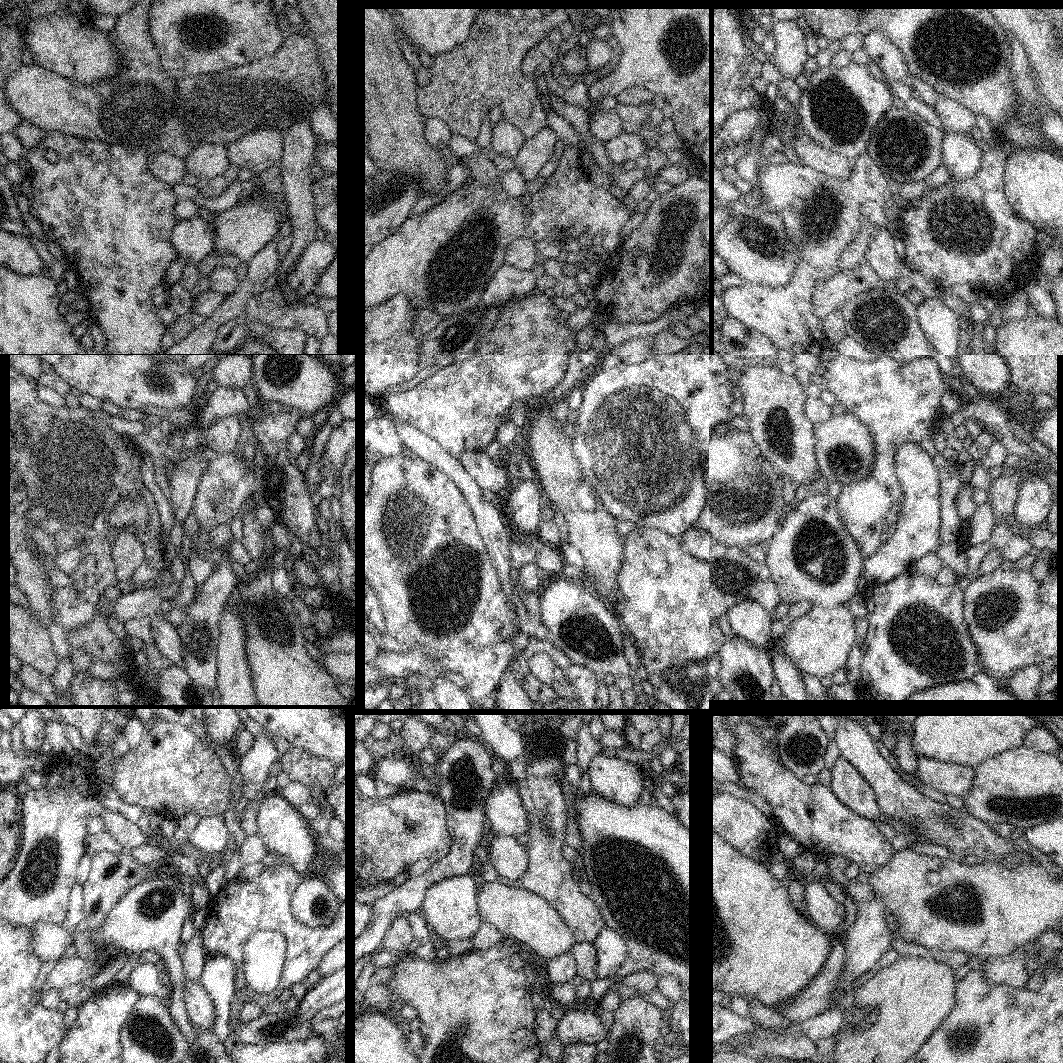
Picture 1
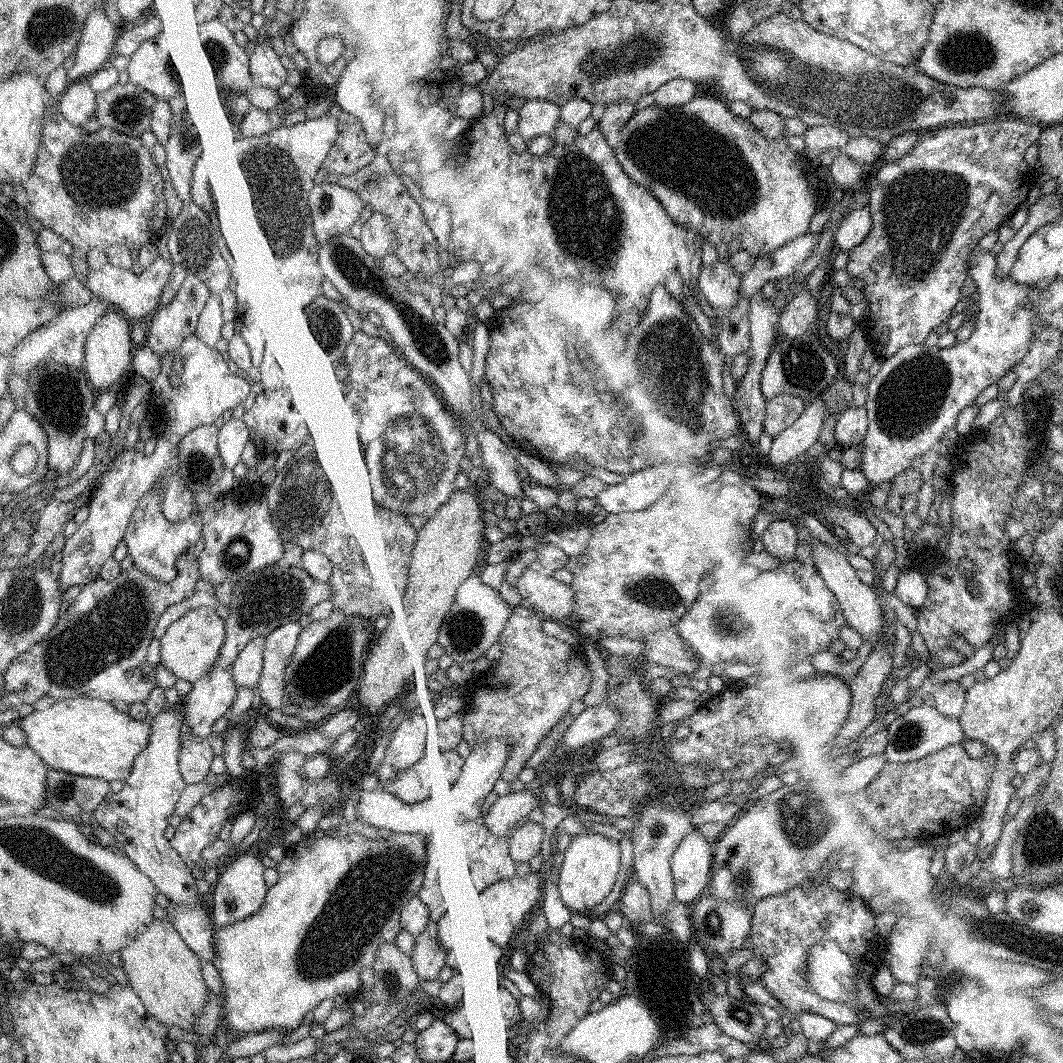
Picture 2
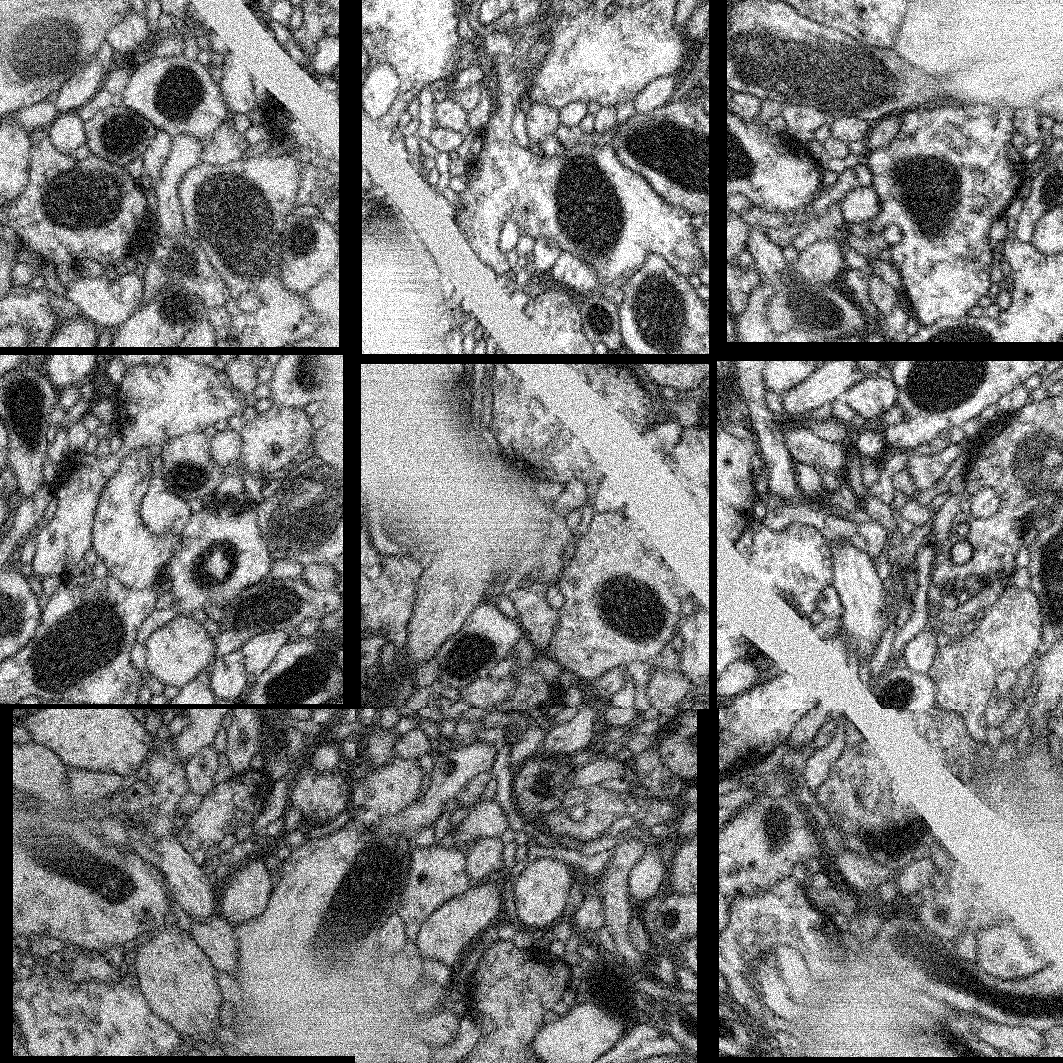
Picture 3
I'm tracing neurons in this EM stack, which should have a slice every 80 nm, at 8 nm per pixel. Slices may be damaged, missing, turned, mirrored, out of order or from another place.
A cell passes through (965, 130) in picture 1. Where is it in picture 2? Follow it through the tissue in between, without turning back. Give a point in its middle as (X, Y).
(96, 47)

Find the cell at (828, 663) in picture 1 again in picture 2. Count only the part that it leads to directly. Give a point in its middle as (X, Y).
(189, 647)

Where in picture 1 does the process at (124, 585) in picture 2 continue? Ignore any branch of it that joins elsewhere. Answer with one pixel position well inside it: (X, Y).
(916, 641)

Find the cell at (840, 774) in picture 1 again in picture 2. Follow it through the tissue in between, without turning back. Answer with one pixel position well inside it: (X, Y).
(194, 756)

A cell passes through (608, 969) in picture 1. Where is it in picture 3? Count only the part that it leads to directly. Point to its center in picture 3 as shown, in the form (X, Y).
(391, 937)

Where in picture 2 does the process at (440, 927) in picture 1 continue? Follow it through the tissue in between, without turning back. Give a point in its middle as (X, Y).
(589, 868)

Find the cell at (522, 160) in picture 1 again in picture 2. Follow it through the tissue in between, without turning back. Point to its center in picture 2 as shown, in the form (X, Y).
(535, 118)

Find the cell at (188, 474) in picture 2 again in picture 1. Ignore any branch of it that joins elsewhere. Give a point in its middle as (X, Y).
(845, 447)

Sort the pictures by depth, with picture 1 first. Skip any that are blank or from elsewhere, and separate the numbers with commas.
1, 3, 2

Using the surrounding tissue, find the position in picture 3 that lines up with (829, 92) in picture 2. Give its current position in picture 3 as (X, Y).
(809, 73)

